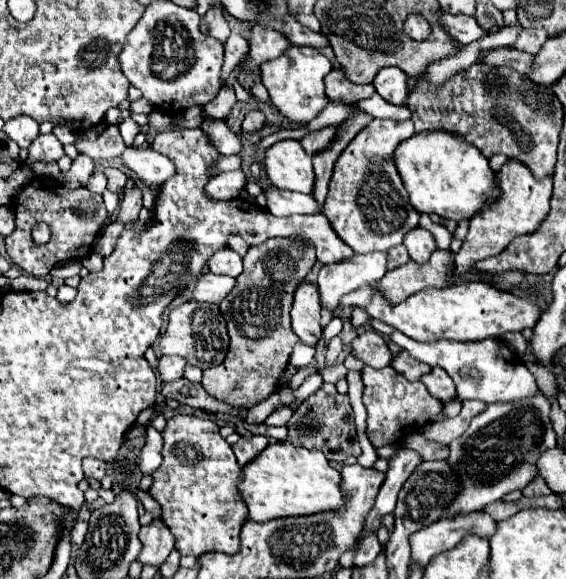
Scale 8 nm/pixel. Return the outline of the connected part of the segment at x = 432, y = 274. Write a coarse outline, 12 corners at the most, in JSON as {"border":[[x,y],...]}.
{"border":[[435,249],[425,265],[387,271],[377,287],[399,303],[455,279],[453,253]]}

